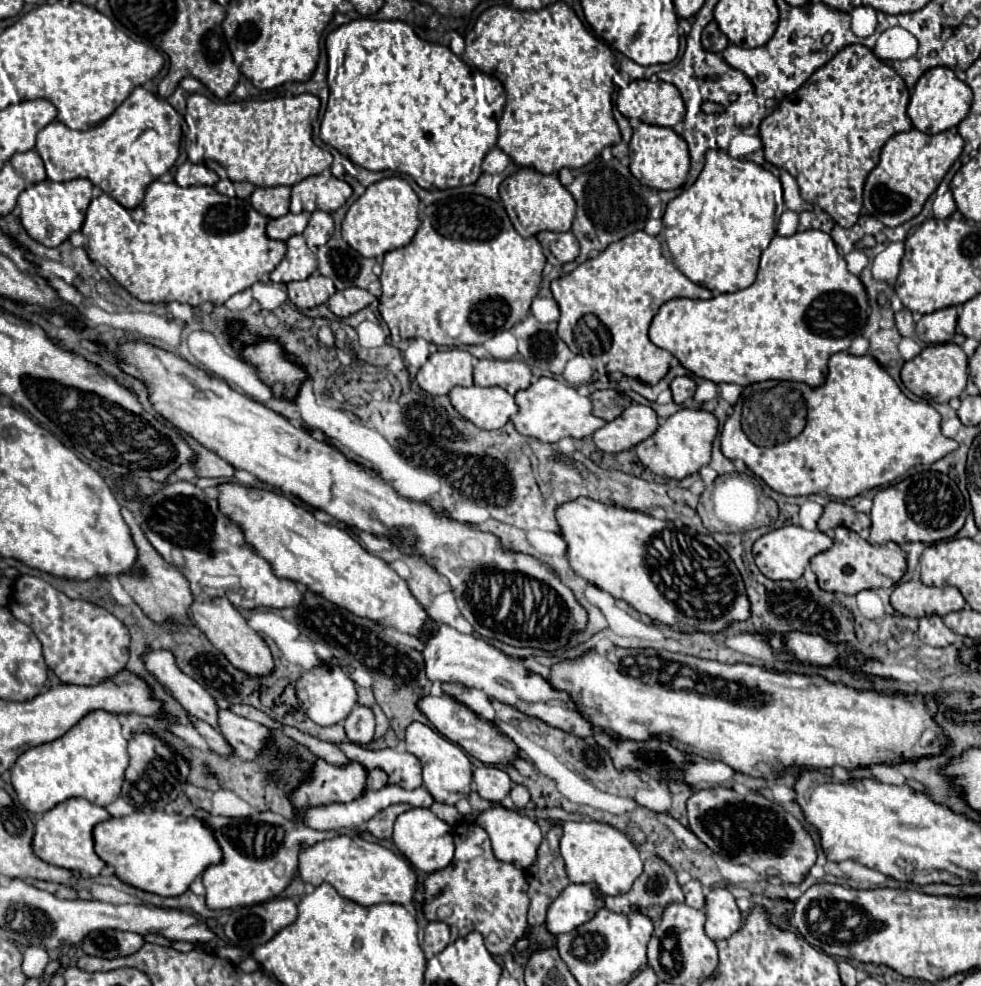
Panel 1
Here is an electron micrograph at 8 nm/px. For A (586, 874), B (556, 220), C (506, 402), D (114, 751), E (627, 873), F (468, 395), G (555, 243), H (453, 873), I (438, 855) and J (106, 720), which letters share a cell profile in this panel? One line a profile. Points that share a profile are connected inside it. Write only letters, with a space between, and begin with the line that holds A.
A E
B
C F
D J
G
H
I

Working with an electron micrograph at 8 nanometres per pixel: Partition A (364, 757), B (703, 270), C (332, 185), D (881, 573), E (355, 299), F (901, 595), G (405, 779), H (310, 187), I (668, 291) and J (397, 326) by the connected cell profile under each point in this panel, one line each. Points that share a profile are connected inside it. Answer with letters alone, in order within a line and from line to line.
A G
B
C H
D
E
F
I
J

